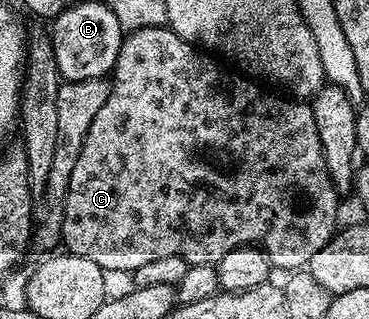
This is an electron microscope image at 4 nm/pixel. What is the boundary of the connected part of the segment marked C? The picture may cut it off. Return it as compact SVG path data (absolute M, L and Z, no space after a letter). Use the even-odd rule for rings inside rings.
M168 25L133 30L124 37L113 69L111 91L105 104L101 104L97 111L97 116L93 116L93 124L89 124L85 144L81 144L81 156L77 156L73 176L69 176L69 188L63 201L61 239L66 253L85 256L85 260L93 260L93 264L105 272L134 272L141 268L141 264L150 264L153 260L161 260L163 256L179 256L188 266L215 266L221 256L225 256L225 252L233 252L233 248L258 246L265 251L272 267L279 269L280 266L283 272L294 272L304 269L307 261L316 252L321 252L321 248L325 248L327 241L337 232L335 217L339 214L340 195L325 168L321 136L317 136L317 124L313 124L310 105L291 96L278 98L262 90L258 81L242 73L230 74L222 70L214 60L210 53L201 52L194 42L179 38L177 32L173 32Z

